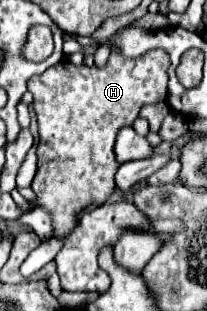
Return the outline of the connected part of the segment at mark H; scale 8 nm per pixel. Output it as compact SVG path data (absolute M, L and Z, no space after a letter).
M151 49L141 57L125 57L123 53L113 51L105 67L97 65L77 67L63 61L27 81L27 87L35 97L33 109L37 113L39 123L39 147L37 147L39 169L31 183L35 199L29 201L33 209L37 207L47 209L51 213L53 225L75 225L81 211L89 211L91 207L97 209L111 197L111 193L115 191L113 177L119 169L119 163L113 153L115 137L123 127L133 125L143 105L161 103L167 99L167 81L169 81L167 69L169 57L163 49Z

